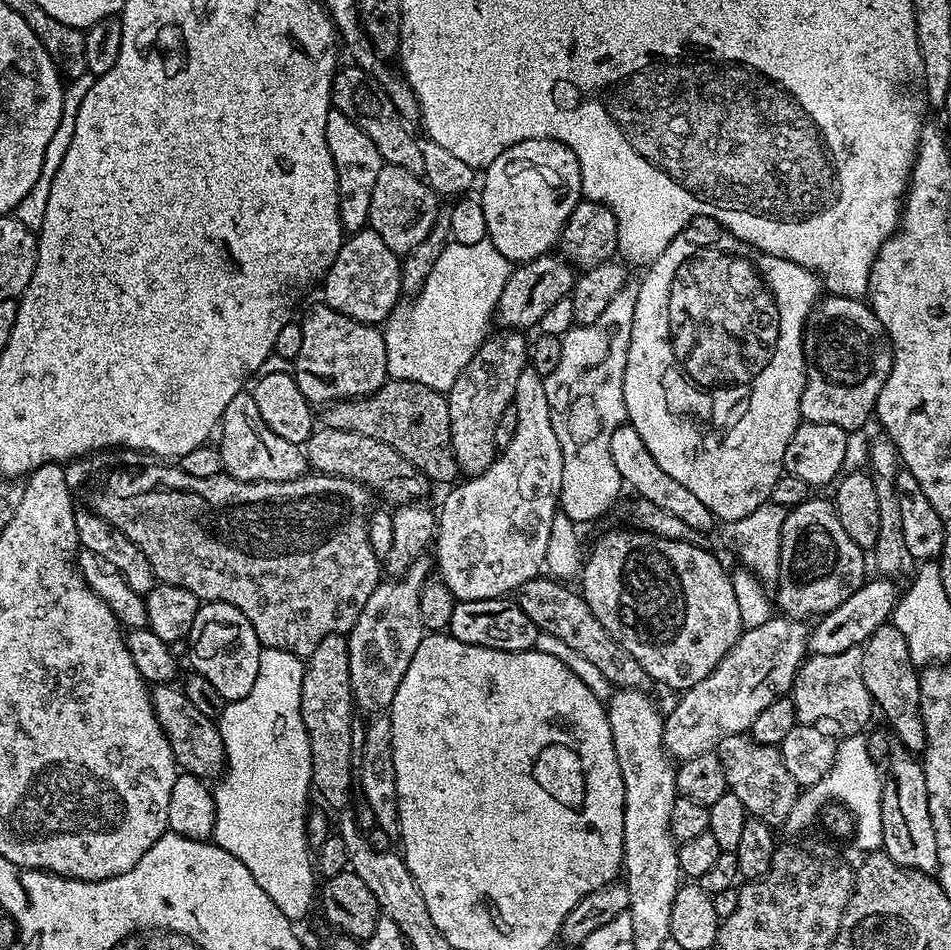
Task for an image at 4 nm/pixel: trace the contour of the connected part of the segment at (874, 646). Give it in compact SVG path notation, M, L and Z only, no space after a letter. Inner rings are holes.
M891 622L878 626L862 645L862 682L870 690L872 703L888 719L896 734L899 747L913 754L923 753L926 746L926 726L920 717L920 672L910 658L910 646Z

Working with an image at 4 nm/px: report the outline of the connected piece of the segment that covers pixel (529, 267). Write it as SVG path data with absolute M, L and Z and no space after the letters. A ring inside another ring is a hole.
M545 254L513 267L495 311L495 319L498 324L500 322L499 327L504 330L535 329L542 314L546 314L546 310L550 310L554 302L565 299L571 293L576 285L577 275L577 269L560 254Z

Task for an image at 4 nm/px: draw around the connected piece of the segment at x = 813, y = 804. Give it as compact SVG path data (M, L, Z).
M848 734L839 741L834 758L834 766L822 782L818 782L812 788L803 789L800 797L794 802L794 810L790 810L786 828L792 834L796 834L799 828L807 824L817 823L822 809L829 802L847 808L852 816L854 825L854 841L861 848L861 853L878 852L883 849L882 842L882 768L872 761L872 752L864 745L865 737L860 734Z

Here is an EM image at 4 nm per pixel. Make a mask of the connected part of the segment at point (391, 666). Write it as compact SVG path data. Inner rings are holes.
M420 555L399 578L388 578L381 582L366 598L358 622L346 634L350 654L350 686L352 703L364 714L384 714L391 709L398 682L406 678L410 658L424 640L426 629L418 614L418 594L422 586L433 575L434 564L427 555Z

